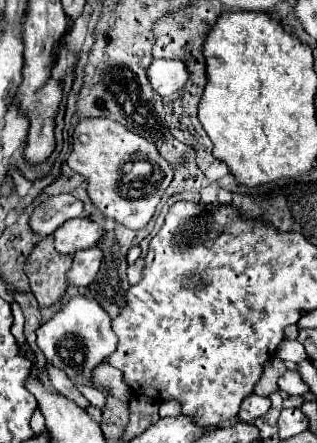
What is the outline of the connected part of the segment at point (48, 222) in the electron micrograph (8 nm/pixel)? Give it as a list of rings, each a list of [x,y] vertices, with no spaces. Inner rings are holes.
[[[73,194],[51,196],[35,208],[31,216],[31,228],[33,232],[47,236],[47,234],[53,234],[67,220],[77,218],[81,214],[83,214],[83,202]]]

